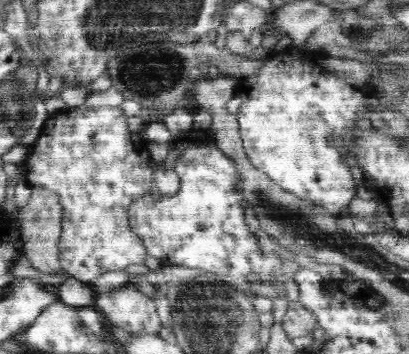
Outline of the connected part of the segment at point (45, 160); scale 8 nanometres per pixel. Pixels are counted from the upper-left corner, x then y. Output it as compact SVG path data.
M83 105L65 109L65 111L63 111L63 113L53 113L53 115L49 115L51 119L44 123L40 136L33 146L30 146L27 157L23 161L23 177L24 181L31 188L34 188L35 186L47 188L47 190L51 190L51 192L55 192L55 194L59 196L59 204L61 204L62 209L62 232L58 246L62 271L70 273L74 280L90 284L97 280L98 277L101 277L103 273L107 273L107 271L123 270L125 267L133 265L133 263L144 263L148 251L144 246L143 240L134 231L131 231L127 209L129 209L129 206L133 201L150 191L151 186L153 185L154 162L148 151L149 143L143 139L141 140L140 135L133 134L129 130L129 127L127 126L127 116L123 114L121 106L100 106L93 108Z

